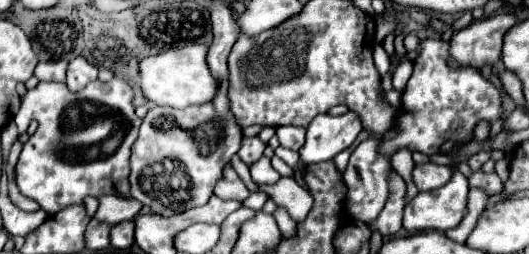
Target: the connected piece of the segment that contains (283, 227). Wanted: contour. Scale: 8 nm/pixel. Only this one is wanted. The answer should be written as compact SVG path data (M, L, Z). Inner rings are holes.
M283 207L275 209L273 217L275 217L275 221L277 221L277 225L279 225L279 231L281 231L281 235L283 235L283 237L291 237L291 235L295 233L295 229L297 229L297 223L295 223L295 221L289 217L287 209L283 209Z

